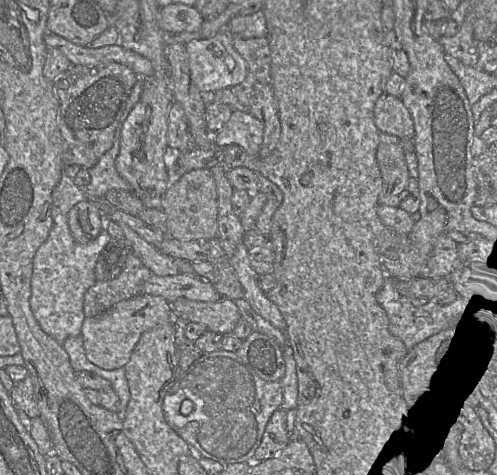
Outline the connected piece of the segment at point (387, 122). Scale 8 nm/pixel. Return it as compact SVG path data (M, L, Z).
M381 95L374 108L374 119L381 133L397 136L402 141L413 140L414 122L400 97Z

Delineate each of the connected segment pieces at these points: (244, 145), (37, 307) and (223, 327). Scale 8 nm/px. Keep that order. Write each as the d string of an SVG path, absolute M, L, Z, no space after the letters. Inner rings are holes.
M233 110L230 118L218 132L213 141L219 149L235 144L250 155L258 155L263 142L264 125L251 114Z
M62 171L61 179L52 192L51 217L53 225L46 241L37 249L32 264L30 308L41 329L60 344L69 338L81 336L85 317L83 299L85 292L96 282L95 266L98 257L111 237L104 228L99 235L89 243L78 243L72 236L68 225L68 213L73 206L87 198L81 187Z
M221 297L214 302L202 302L178 298L172 303L173 315L180 316L188 322L203 324L207 330L225 335L232 333L241 318L234 300Z

